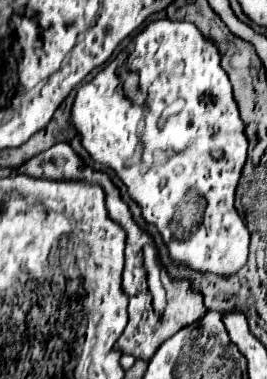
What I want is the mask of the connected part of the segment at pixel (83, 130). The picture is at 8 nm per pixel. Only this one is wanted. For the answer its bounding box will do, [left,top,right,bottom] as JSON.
[70,20,250,276]

